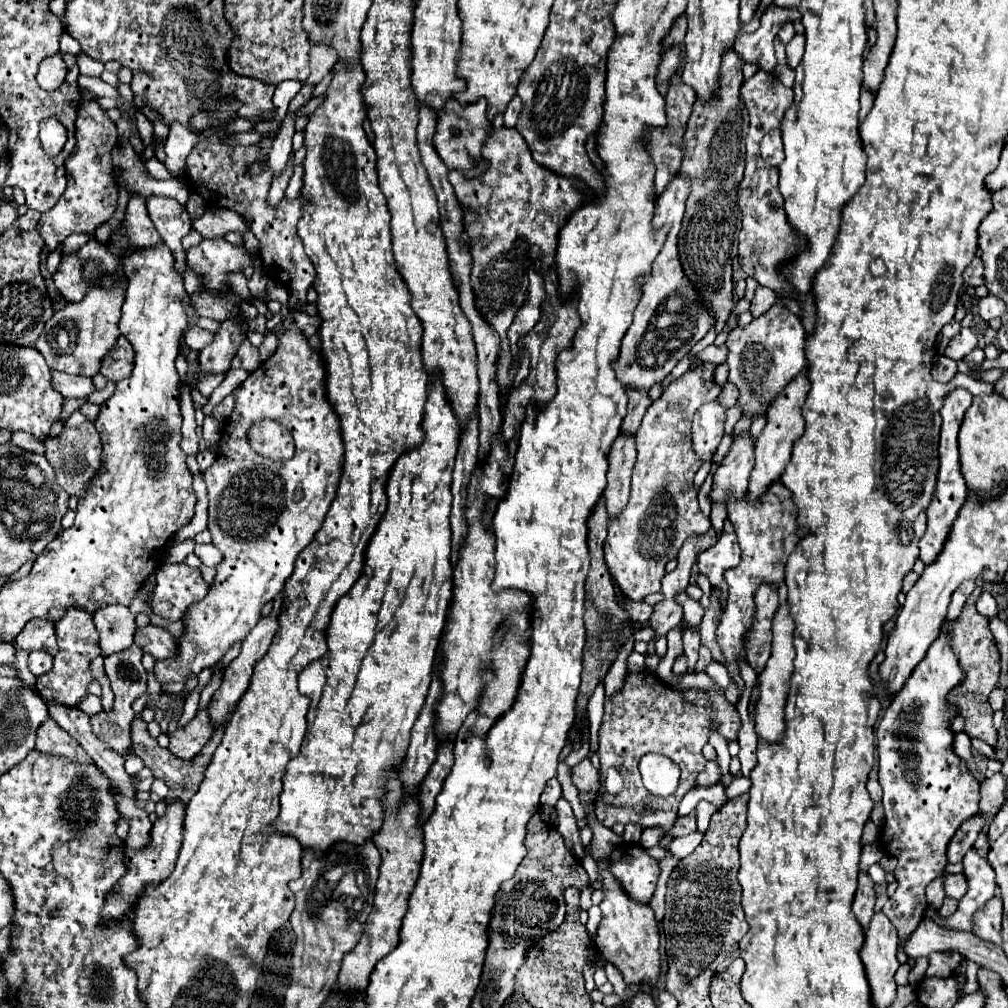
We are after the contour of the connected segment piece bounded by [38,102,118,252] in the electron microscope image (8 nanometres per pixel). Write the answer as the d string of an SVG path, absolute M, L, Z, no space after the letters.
M82 102L78 108L76 120L76 148L66 160L66 178L68 188L62 194L62 200L54 208L42 214L38 222L38 232L44 238L48 252L54 252L70 234L92 234L102 222L106 222L118 200L118 188L114 188L112 168L110 168L110 150L116 146L118 134L116 124L96 102Z

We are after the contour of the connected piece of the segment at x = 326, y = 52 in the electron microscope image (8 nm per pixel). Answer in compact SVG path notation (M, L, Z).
M312 46L310 48L310 76L306 80L306 86L316 86L334 66L336 52L326 46Z

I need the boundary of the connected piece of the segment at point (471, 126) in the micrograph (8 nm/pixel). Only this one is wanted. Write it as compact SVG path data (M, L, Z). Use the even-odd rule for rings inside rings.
M480 102L466 104L466 106L454 104L454 108L446 108L446 112L438 116L434 146L438 148L438 154L442 156L442 160L446 160L450 170L452 168L470 170L481 160L482 146L486 144L490 132L492 132L492 122L488 120L486 114L482 114Z

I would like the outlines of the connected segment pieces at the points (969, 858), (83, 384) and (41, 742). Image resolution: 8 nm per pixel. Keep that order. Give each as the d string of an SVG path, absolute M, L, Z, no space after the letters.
M976 848L968 850L964 860L964 876L968 882L968 892L960 898L960 906L958 910L948 918L934 918L936 924L948 926L948 928L956 928L956 930L966 930L972 932L974 928L974 912L980 910L988 900L994 898L994 890L996 890L996 874L994 868L990 866L988 858L980 856L980 852Z
M52 372L54 388L66 398L88 398L94 392L92 378L84 376L68 376L60 372Z
M46 718L36 732L36 748L46 754L56 754L70 760L90 760L90 756L82 750L82 746L62 730L54 718Z

